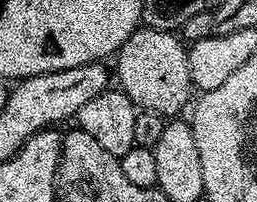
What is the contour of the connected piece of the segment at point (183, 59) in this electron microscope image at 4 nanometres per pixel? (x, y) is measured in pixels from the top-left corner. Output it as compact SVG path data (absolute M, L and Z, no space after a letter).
M144 25L138 27L115 56L115 79L120 90L143 111L154 111L166 117L180 116L185 105L194 94L191 69L187 65L189 52L186 44L174 32L160 31Z

